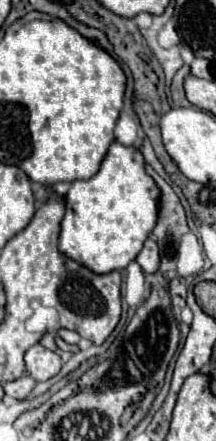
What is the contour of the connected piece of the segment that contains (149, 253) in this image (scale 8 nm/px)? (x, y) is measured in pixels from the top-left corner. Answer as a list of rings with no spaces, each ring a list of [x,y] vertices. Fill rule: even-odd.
[[[149,236],[145,240],[143,250],[137,256],[137,262],[143,268],[143,272],[147,272],[147,274],[153,274],[153,272],[159,270],[159,262],[161,262],[161,258],[159,258],[159,246],[157,246],[157,242],[155,242],[153,236]]]

